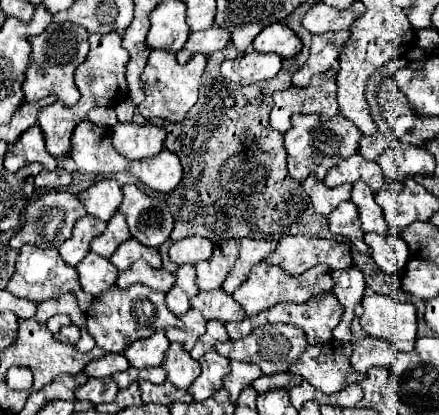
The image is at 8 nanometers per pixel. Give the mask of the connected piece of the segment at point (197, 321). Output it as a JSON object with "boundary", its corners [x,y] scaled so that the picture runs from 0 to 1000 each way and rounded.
{"boundary":[[[433,745],[433,749],[419,754],[410,769],[415,769],[419,788],[415,788],[415,793],[387,788],[387,793],[383,793],[383,812],[387,812],[392,822],[415,827],[415,836],[419,836],[424,846],[433,846],[433,841],[446,831],[446,822],[465,807],[465,798],[469,798],[469,769],[465,769],[460,754],[446,749],[446,745]]]}

